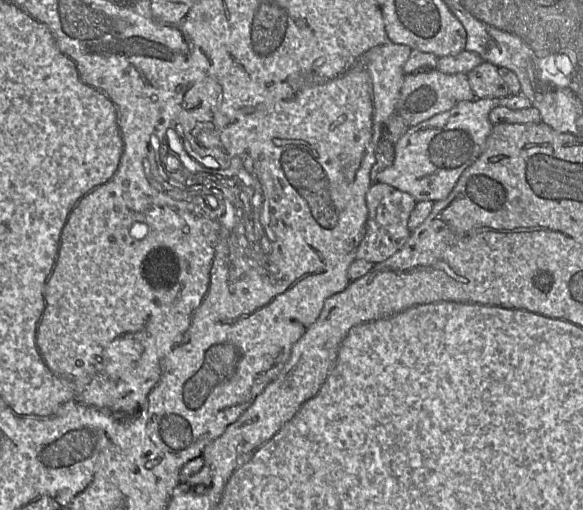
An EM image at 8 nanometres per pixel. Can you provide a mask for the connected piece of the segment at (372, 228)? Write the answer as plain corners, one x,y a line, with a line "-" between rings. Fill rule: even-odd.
374,182
366,194
368,218
366,233
357,249
356,258
380,263
400,250
410,237
408,220
416,200
408,193
388,184

